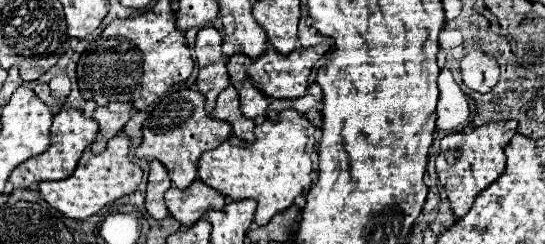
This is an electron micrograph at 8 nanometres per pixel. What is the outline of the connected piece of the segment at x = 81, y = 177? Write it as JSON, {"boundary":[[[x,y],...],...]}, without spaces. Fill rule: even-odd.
{"boundary":[[[118,133],[108,141],[104,153],[94,155],[92,151],[84,151],[74,173],[62,181],[44,181],[40,183],[40,195],[62,215],[72,219],[88,219],[98,213],[106,203],[112,203],[124,195],[130,195],[138,189],[142,181],[142,169],[130,161],[130,137]]]}

